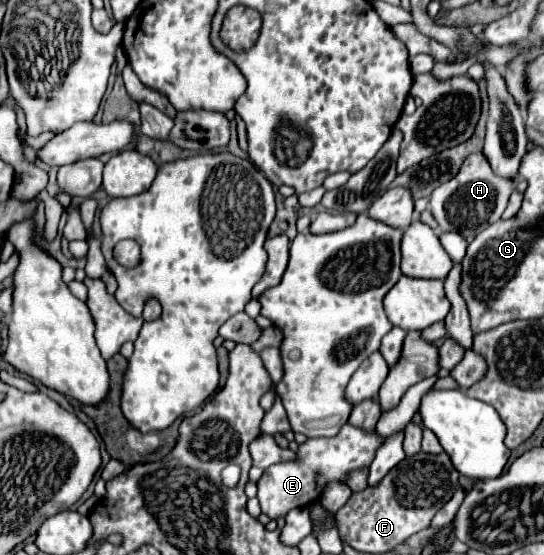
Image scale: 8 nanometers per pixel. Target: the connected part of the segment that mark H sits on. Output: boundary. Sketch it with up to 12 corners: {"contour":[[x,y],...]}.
{"contour":[[482,152],[432,192],[440,230],[468,238],[500,220],[514,180]]}

